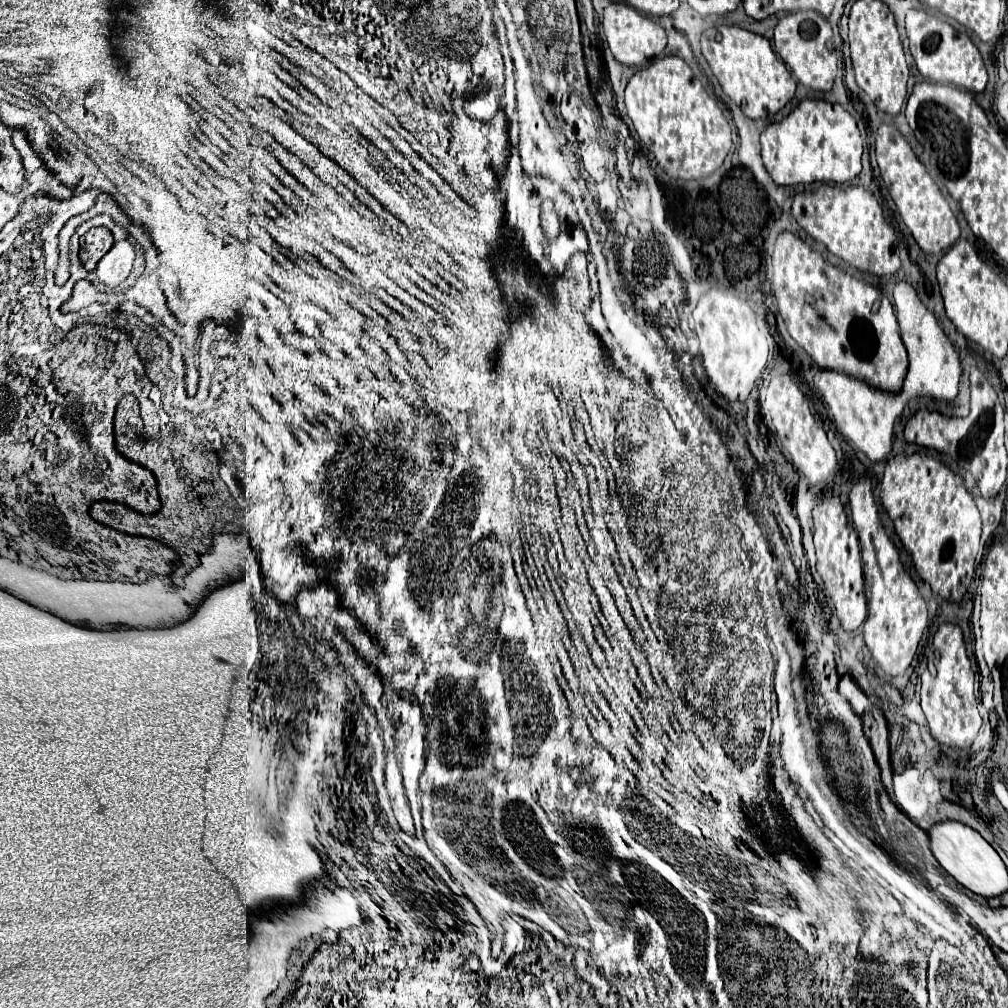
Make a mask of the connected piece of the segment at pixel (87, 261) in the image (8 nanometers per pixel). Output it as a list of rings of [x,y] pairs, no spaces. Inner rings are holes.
[[[97,227],[97,229],[89,229],[83,237],[81,237],[81,251],[79,251],[79,259],[83,263],[83,267],[87,271],[93,271],[97,267],[97,263],[101,261],[101,257],[109,251],[109,247],[113,245],[113,235],[107,227]]]

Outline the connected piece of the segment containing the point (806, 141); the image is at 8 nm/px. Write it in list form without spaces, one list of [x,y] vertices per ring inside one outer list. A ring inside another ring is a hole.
[[[819,99],[801,101],[781,123],[771,123],[761,133],[761,157],[777,185],[799,183],[849,183],[861,173],[863,141],[855,119],[839,105]]]

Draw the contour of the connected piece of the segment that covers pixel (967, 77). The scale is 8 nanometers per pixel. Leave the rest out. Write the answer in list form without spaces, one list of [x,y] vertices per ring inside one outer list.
[[[911,9],[907,11],[905,29],[909,37],[909,49],[917,63],[919,73],[925,79],[931,79],[935,83],[949,83],[973,93],[981,93],[987,85],[987,69],[983,65],[979,49],[973,45],[973,41],[961,33],[955,31],[947,21],[941,21],[925,11]]]

